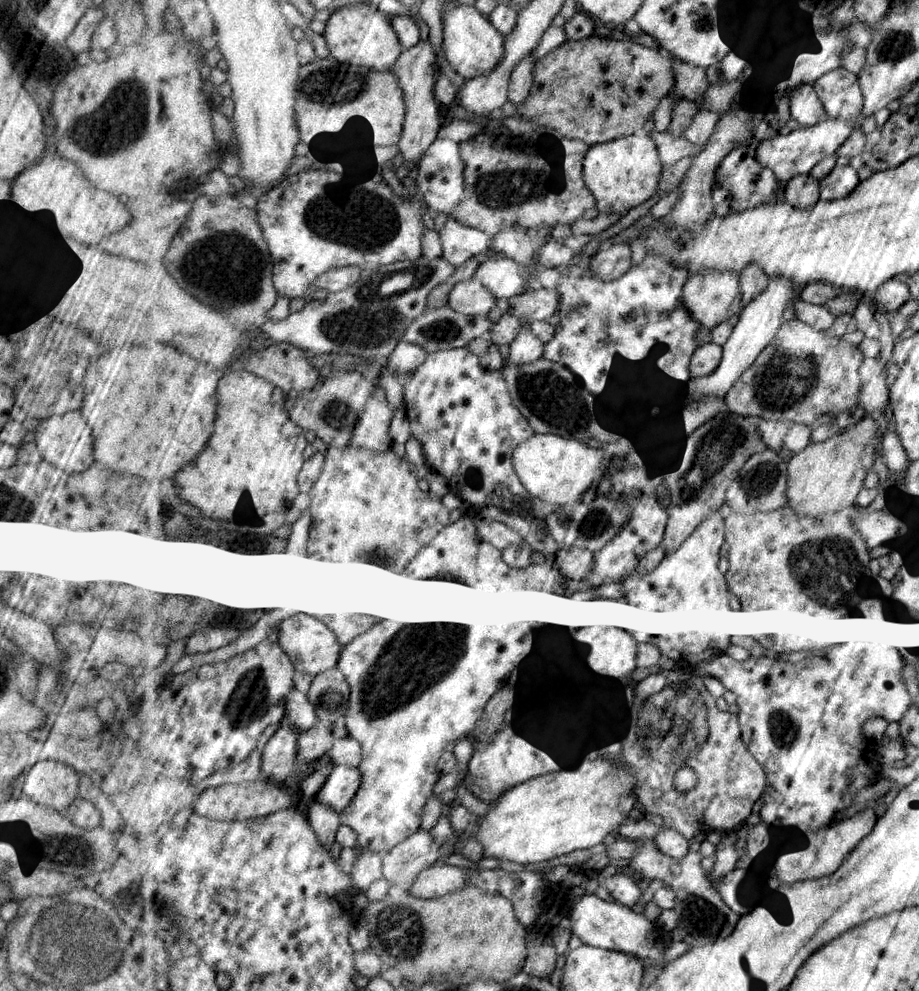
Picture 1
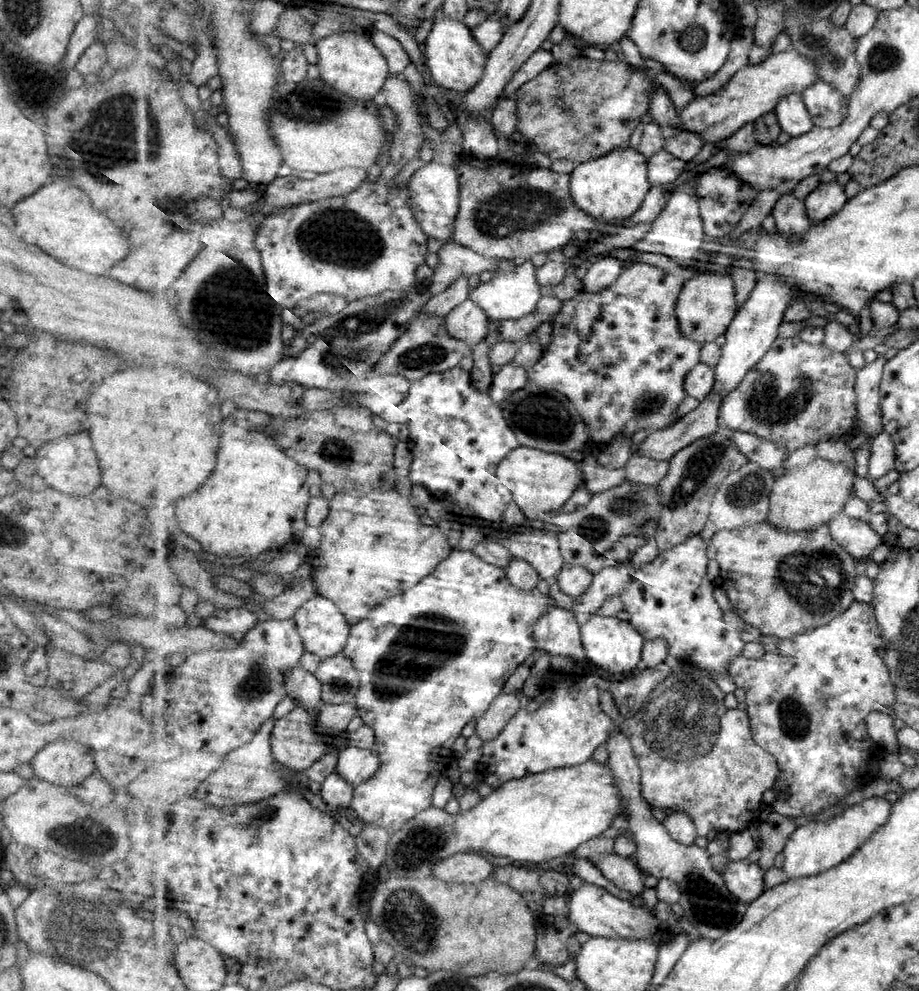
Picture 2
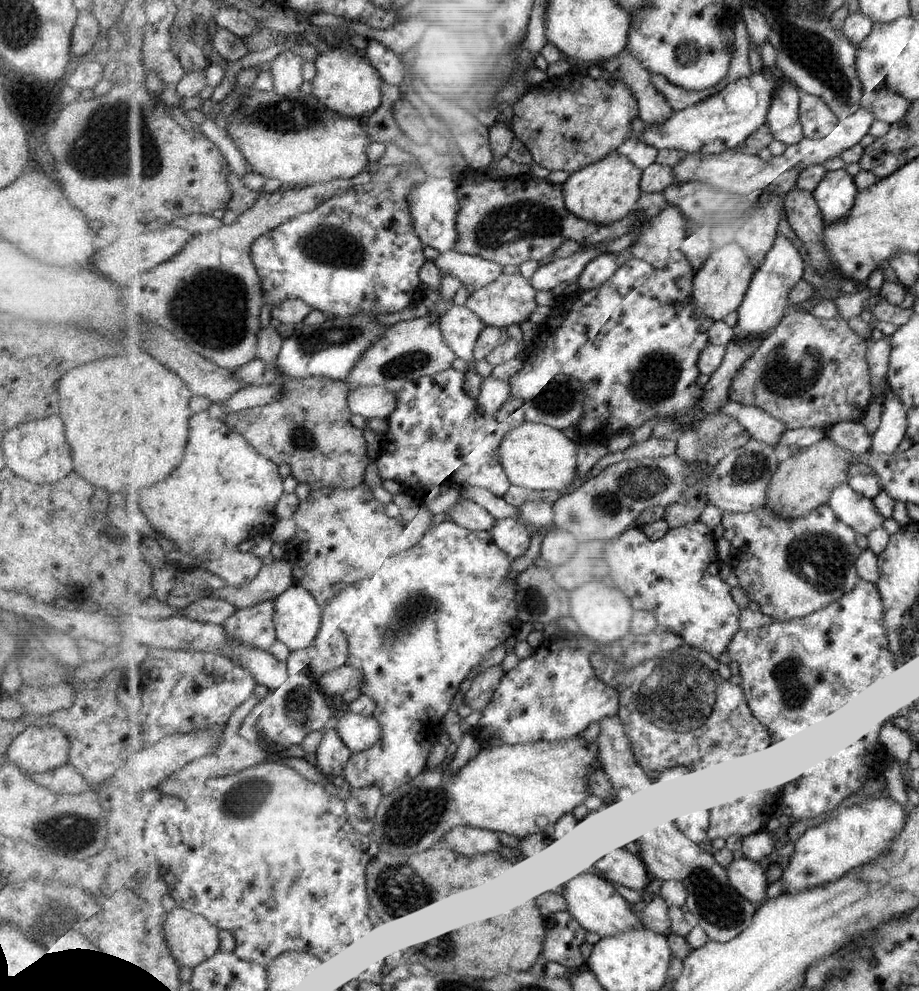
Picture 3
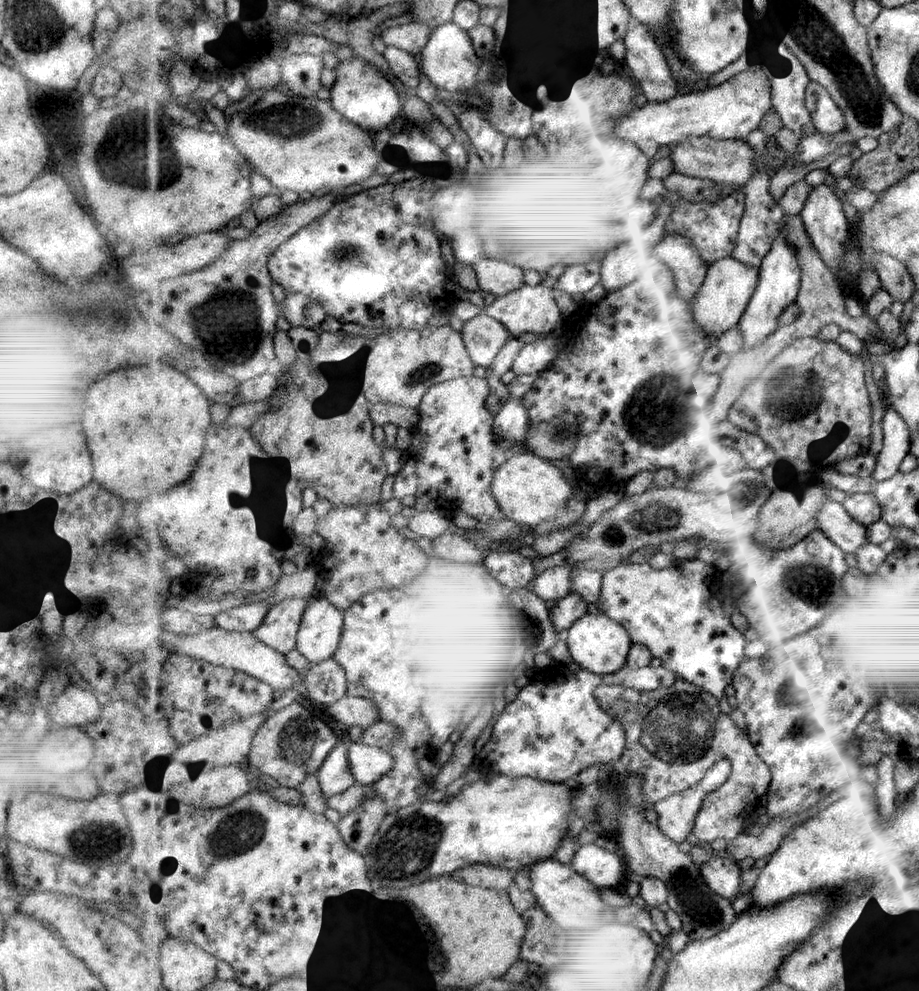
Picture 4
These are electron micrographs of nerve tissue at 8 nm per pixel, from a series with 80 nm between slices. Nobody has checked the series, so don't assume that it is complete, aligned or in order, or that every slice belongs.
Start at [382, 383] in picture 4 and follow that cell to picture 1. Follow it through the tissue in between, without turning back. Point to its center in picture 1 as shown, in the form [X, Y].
[438, 329]

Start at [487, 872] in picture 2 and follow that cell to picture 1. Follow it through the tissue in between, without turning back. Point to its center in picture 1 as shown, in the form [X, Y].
[438, 880]

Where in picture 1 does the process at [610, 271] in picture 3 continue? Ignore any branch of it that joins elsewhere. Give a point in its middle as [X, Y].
[612, 262]

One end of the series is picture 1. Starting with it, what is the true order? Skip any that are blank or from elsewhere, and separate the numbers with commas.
1, 2, 3, 4

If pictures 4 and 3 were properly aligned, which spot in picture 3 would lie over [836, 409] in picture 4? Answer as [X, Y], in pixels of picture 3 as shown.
[836, 381]

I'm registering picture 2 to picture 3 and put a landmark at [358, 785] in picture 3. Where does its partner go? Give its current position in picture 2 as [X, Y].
[364, 815]

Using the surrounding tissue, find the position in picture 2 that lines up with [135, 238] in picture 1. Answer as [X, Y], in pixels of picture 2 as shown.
[142, 266]

